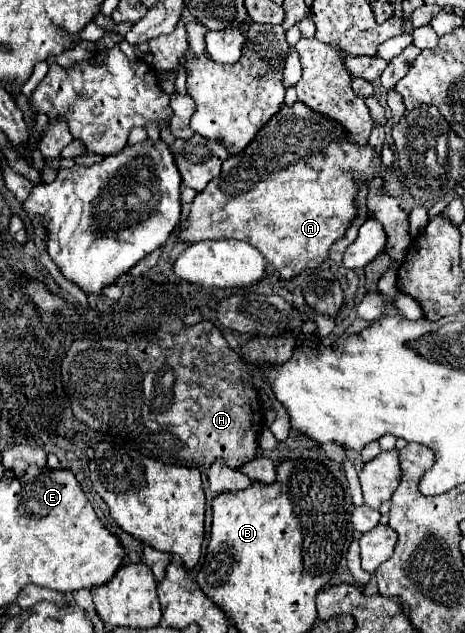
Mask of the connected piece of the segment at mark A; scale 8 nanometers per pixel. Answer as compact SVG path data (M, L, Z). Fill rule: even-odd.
M293 103L293 105L281 105L281 111L275 113L271 117L271 121L267 121L261 131L255 135L255 139L249 143L249 147L245 147L241 153L229 157L223 167L221 167L221 175L215 177L201 193L197 193L197 197L193 199L191 203L191 213L185 221L185 225L181 223L181 233L179 237L185 241L185 243L195 243L195 241L205 241L205 239L239 239L239 241L245 241L249 245L253 245L255 249L261 251L261 255L265 257L267 263L271 263L279 273L281 277L285 279L291 279L295 275L299 275L303 269L313 269L313 267L319 267L327 257L329 257L329 249L335 241L339 241L347 227L353 223L355 215L357 215L357 203L355 203L355 195L359 193L359 187L361 185L367 185L375 179L375 177L381 177L383 179L383 187L381 187L381 193L389 195L389 197L399 197L403 193L403 181L399 177L399 173L395 171L395 167L387 167L383 165L379 153L371 147L371 145L357 145L355 141L349 139L349 135L343 131L343 125L335 123L333 119L327 119L325 115L319 115L317 111L311 111L311 107L307 107L305 103Z

